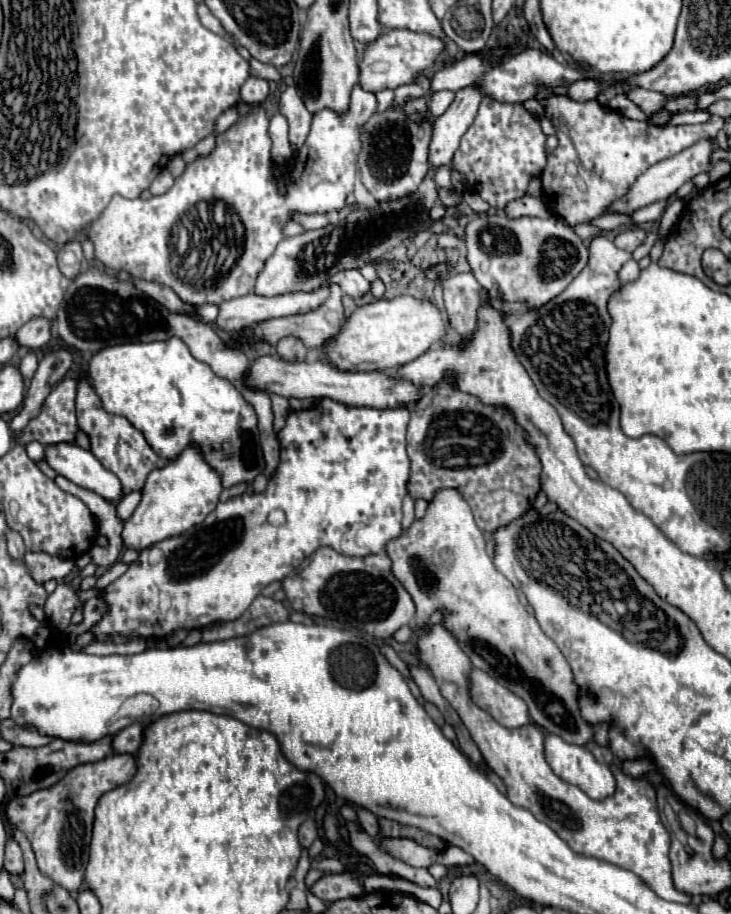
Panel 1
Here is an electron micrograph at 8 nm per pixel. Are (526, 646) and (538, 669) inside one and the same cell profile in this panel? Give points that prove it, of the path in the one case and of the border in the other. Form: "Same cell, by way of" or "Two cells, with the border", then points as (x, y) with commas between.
Same cell, by way of (533, 657)

